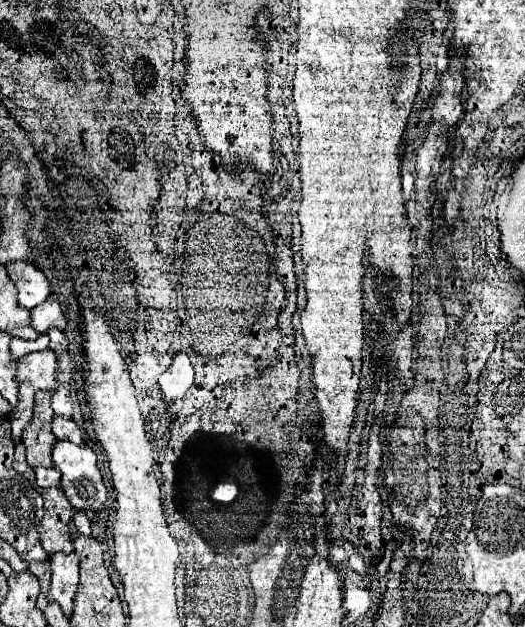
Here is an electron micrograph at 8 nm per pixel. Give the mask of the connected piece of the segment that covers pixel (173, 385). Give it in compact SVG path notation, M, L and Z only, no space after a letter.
M177 352L171 364L165 364L165 372L157 376L157 386L165 398L165 402L179 402L179 408L183 404L183 398L187 390L195 382L195 368L187 356L187 352Z

